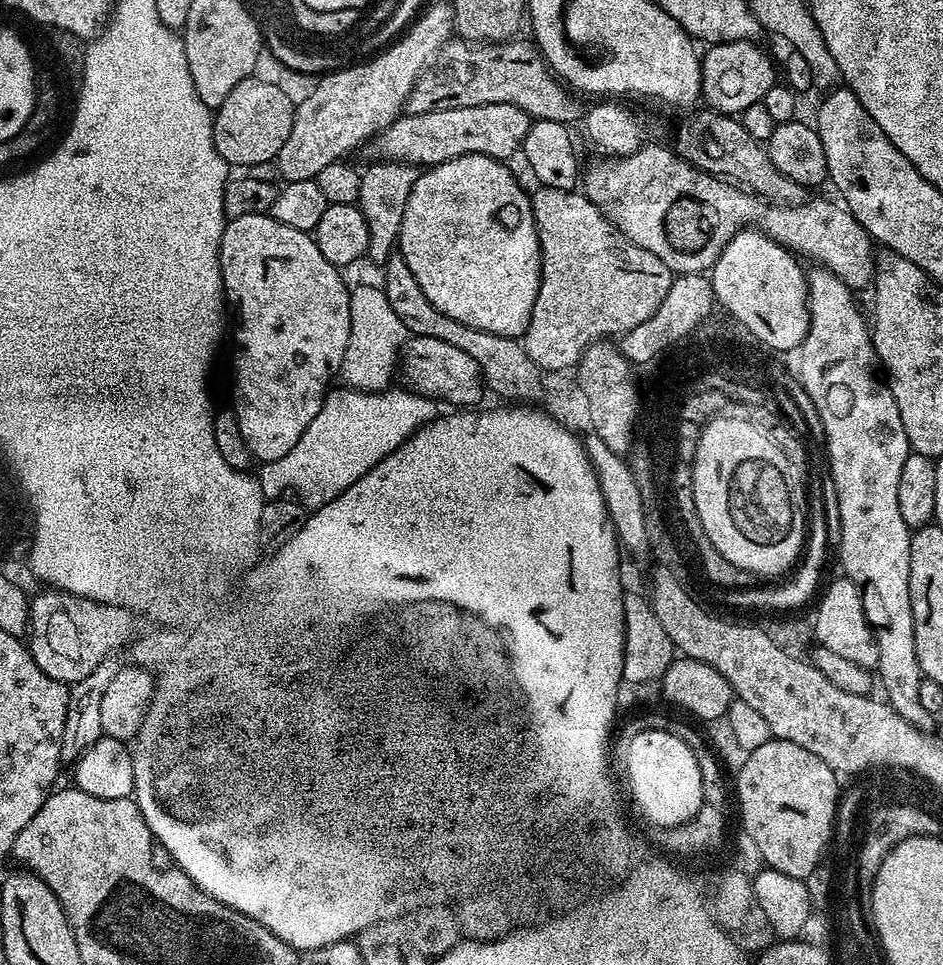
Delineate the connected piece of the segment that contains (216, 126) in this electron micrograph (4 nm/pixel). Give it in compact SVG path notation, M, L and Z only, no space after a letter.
M249 78L238 82L238 86L234 86L234 90L230 90L226 102L222 102L222 106L215 109L212 117L214 146L218 150L218 154L229 166L236 167L237 164L238 167L244 168L240 170L250 170L255 164L271 165L276 159L278 150L282 150L286 137L290 135L292 125L294 100L291 100L278 85L271 84L268 80L256 79Z

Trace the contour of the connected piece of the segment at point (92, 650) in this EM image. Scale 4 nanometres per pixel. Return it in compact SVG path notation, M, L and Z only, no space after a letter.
M51 586L43 590L45 592L33 595L30 600L26 643L34 662L38 662L50 678L69 686L82 682L98 662L119 653L119 648L133 639L134 616L125 608L94 602Z

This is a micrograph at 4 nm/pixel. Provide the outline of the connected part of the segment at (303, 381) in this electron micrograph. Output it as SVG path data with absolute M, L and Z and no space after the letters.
M267 212L262 214L242 214L242 218L234 218L228 220L224 226L222 234L222 242L220 243L220 269L222 270L222 282L224 283L224 299L227 307L236 315L236 329L231 329L230 340L232 336L232 401L230 407L234 415L238 418L238 430L242 430L242 438L246 438L246 446L252 452L253 457L257 461L263 462L273 460L274 458L282 458L282 454L286 454L294 447L294 442L298 442L298 438L302 438L302 430L306 430L306 426L310 426L310 421L314 419L314 414L318 414L318 410L322 410L322 402L326 393L329 391L330 385L337 379L340 367L342 366L342 354L346 354L346 342L350 338L350 291L349 285L344 285L341 269L336 268L330 262L326 262L326 258L322 258L322 250L318 250L315 239L309 233L302 230L294 230L294 226L282 226L282 222L278 222L273 216Z

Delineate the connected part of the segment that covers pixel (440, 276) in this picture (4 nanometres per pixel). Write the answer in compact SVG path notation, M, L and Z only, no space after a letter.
M466 154L458 158L450 158L441 164L425 167L412 184L410 196L406 198L406 210L402 214L402 226L400 227L400 239L398 251L400 256L410 266L410 274L414 274L418 286L422 286L422 294L434 302L446 318L454 318L454 322L462 322L466 326L474 326L478 330L486 330L490 334L502 334L513 338L523 337L530 322L530 314L534 310L534 298L538 296L540 285L540 239L536 233L536 223L532 213L532 202L529 193L524 193L522 185L516 181L514 173L508 169L509 165L503 160L495 160L482 154Z

